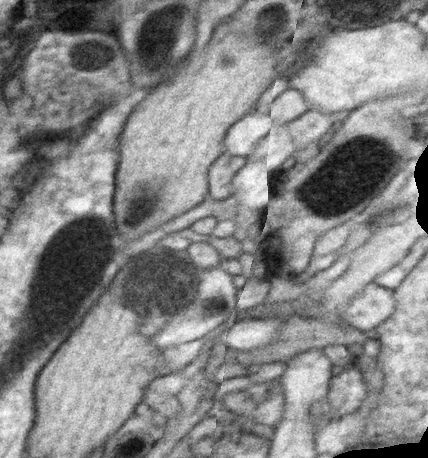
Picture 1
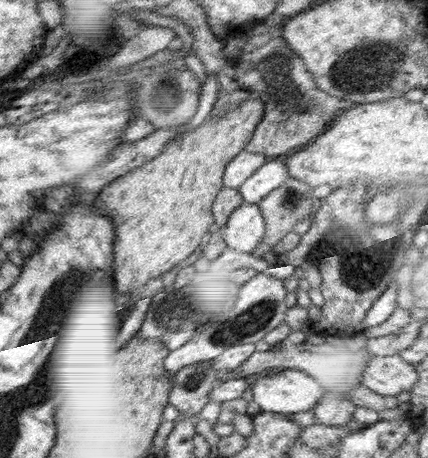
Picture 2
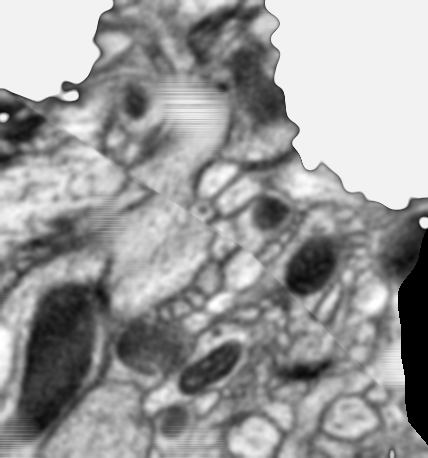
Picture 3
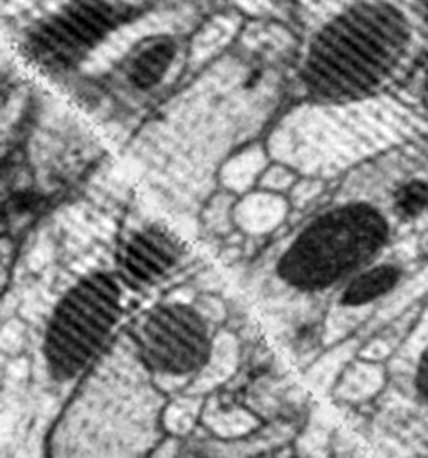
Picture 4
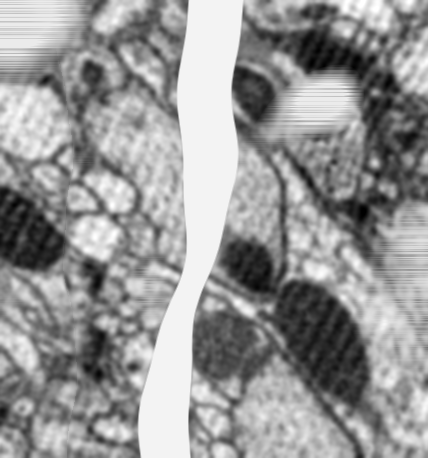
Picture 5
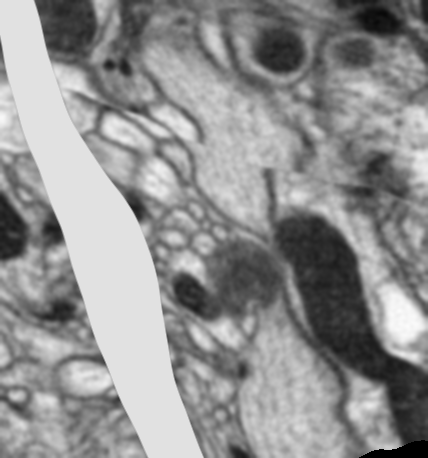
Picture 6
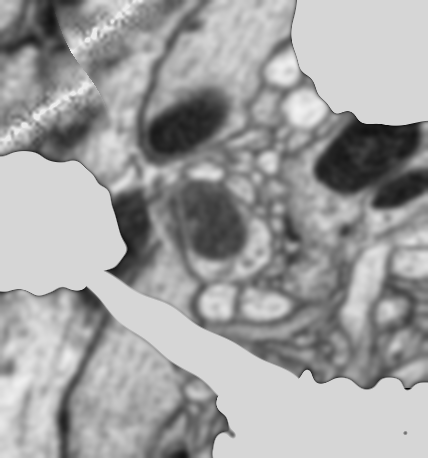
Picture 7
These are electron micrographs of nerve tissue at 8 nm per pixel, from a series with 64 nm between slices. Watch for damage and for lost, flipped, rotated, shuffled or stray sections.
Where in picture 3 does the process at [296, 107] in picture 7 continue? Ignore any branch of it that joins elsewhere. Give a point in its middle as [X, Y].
[244, 268]

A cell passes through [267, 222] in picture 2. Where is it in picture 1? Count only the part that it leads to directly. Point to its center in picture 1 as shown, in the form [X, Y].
[313, 127]

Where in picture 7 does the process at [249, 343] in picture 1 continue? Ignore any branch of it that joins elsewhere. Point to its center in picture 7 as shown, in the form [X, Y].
[260, 305]

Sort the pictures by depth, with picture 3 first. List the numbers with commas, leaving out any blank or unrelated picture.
3, 2, 6, 1, 5, 4, 7

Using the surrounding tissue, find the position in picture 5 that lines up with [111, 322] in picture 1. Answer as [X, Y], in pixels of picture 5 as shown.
[275, 389]

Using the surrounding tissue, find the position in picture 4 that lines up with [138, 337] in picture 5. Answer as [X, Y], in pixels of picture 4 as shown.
[226, 331]

